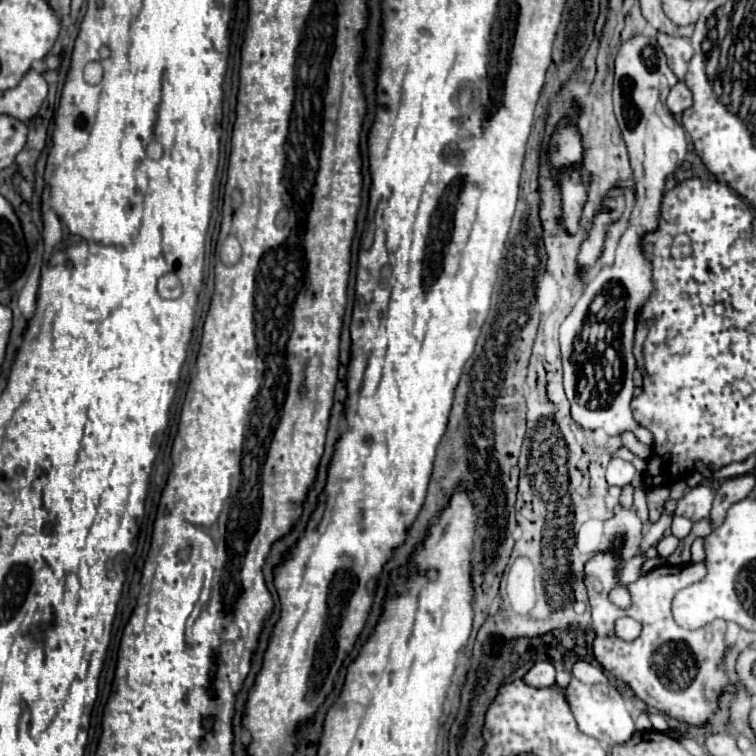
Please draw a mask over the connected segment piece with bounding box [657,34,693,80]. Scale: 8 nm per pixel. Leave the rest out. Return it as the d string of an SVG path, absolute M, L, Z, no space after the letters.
M657 34L657 42L661 44L661 50L667 56L669 68L677 74L679 80L683 80L687 72L687 64L693 58L693 46L687 38L677 38L677 36L667 36L667 34Z

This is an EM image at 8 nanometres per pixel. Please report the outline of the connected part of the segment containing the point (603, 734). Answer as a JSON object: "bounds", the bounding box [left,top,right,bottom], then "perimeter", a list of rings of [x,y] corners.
{"bounds":[567,662,635,746],"perimeter":[[[577,662],[573,666],[573,680],[567,686],[567,702],[583,734],[597,738],[605,746],[617,746],[635,734],[635,722],[625,708],[625,700],[613,688],[601,666],[589,662]]]}

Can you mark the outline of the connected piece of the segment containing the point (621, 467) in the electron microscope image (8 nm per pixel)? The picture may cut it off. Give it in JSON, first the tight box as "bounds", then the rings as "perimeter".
{"bounds":[607,458,635,486],"perimeter":[[[613,458],[607,466],[607,484],[609,486],[625,486],[633,480],[633,474],[635,474],[635,468],[631,462]]]}

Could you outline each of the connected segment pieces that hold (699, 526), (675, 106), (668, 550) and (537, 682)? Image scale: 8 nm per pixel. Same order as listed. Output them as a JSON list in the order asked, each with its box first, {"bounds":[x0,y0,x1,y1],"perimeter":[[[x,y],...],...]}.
[{"bounds":[689,518,711,540],"perimeter":[[[705,518],[705,520],[699,520],[699,522],[693,524],[693,528],[691,528],[691,532],[689,532],[689,540],[697,538],[697,536],[705,538],[705,536],[709,536],[709,532],[711,532],[711,522],[709,522],[707,518]]]},{"bounds":[667,82,693,116],"perimeter":[[[677,82],[677,84],[671,88],[669,96],[667,96],[667,108],[669,108],[675,116],[681,116],[683,110],[687,110],[691,104],[693,104],[693,100],[691,100],[689,88],[687,88],[683,82]]]},{"bounds":[657,534,679,558],"perimeter":[[[669,534],[669,536],[663,536],[663,538],[657,542],[657,552],[659,552],[659,556],[661,556],[661,558],[667,558],[667,556],[671,556],[671,554],[675,552],[677,544],[679,544],[679,540],[677,540],[673,534]]]},{"bounds":[523,662,555,688],"perimeter":[[[535,662],[531,670],[525,672],[523,676],[525,684],[533,688],[547,688],[555,684],[555,668],[549,662]]]}]

